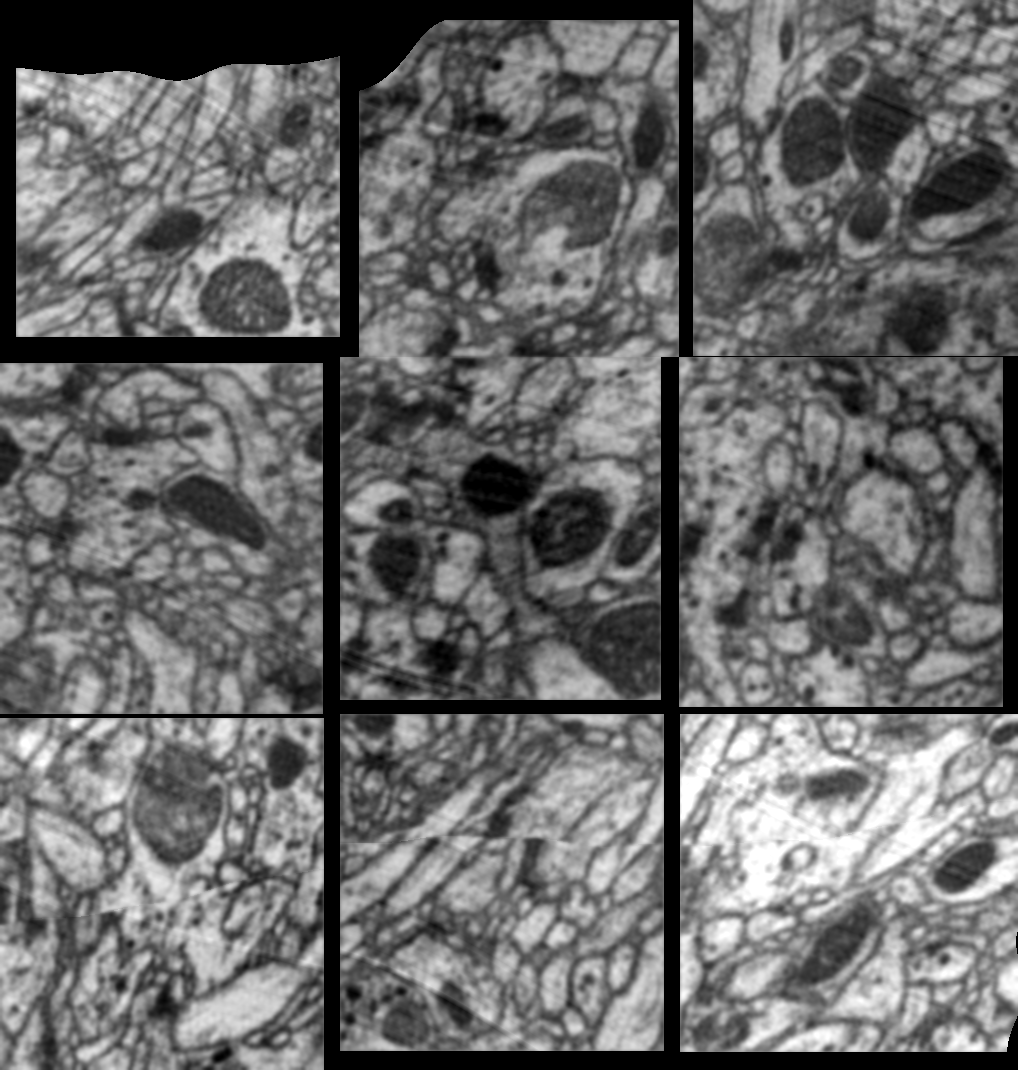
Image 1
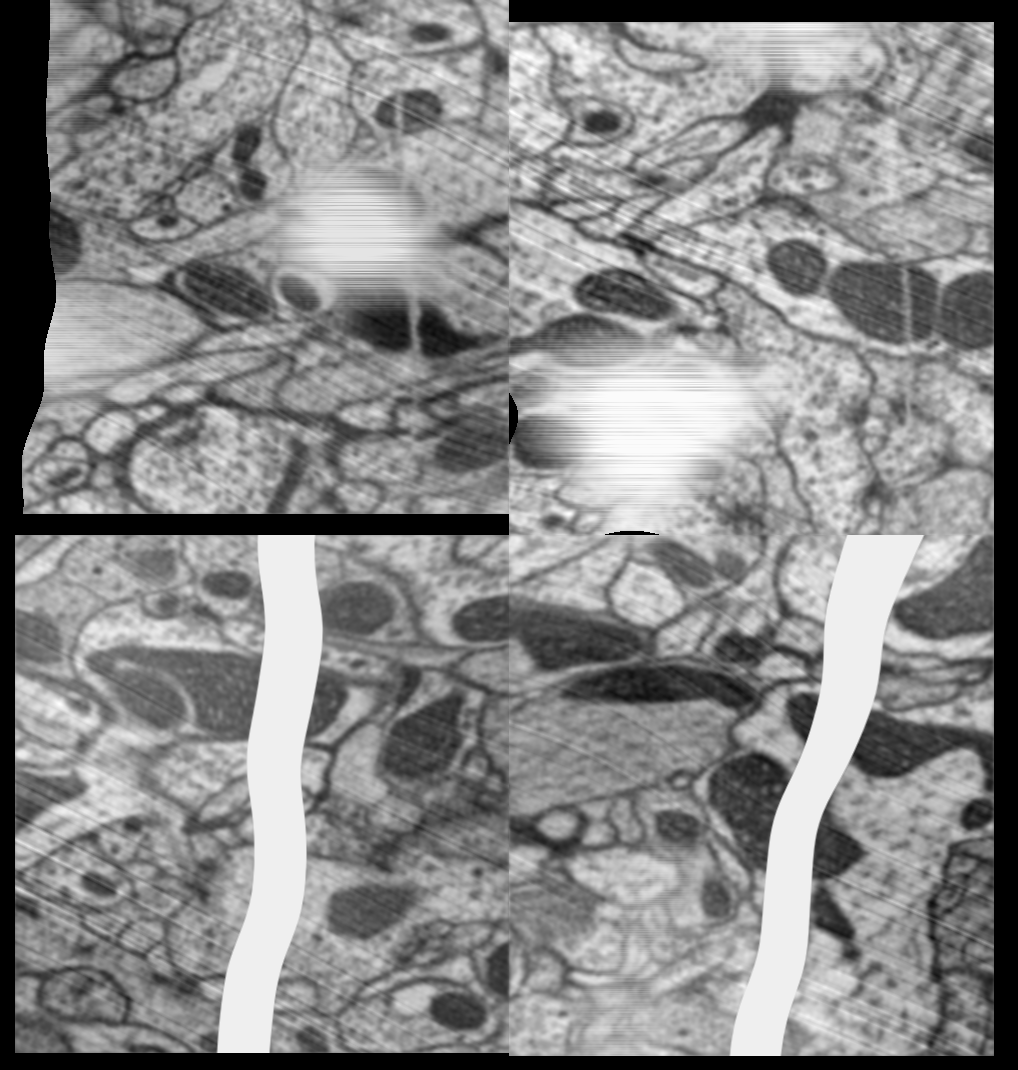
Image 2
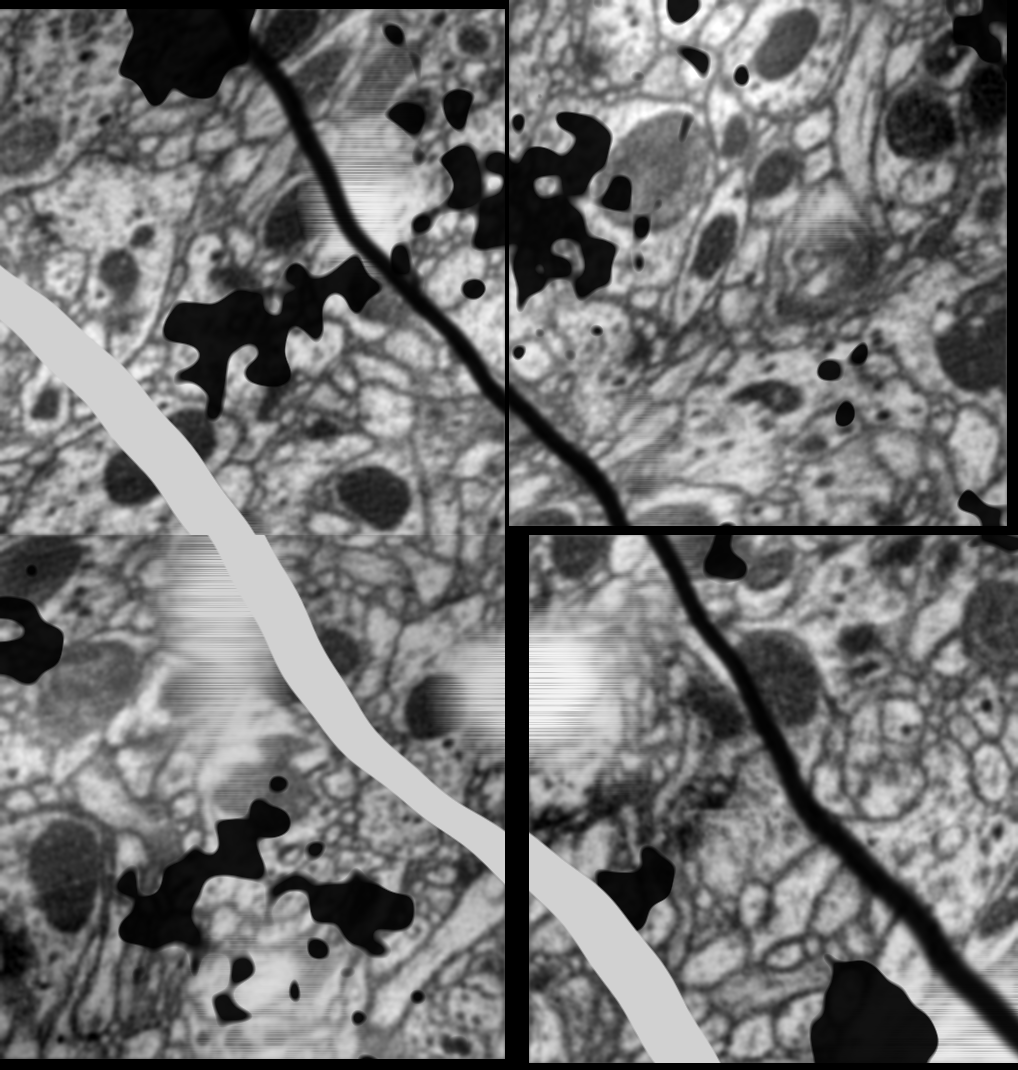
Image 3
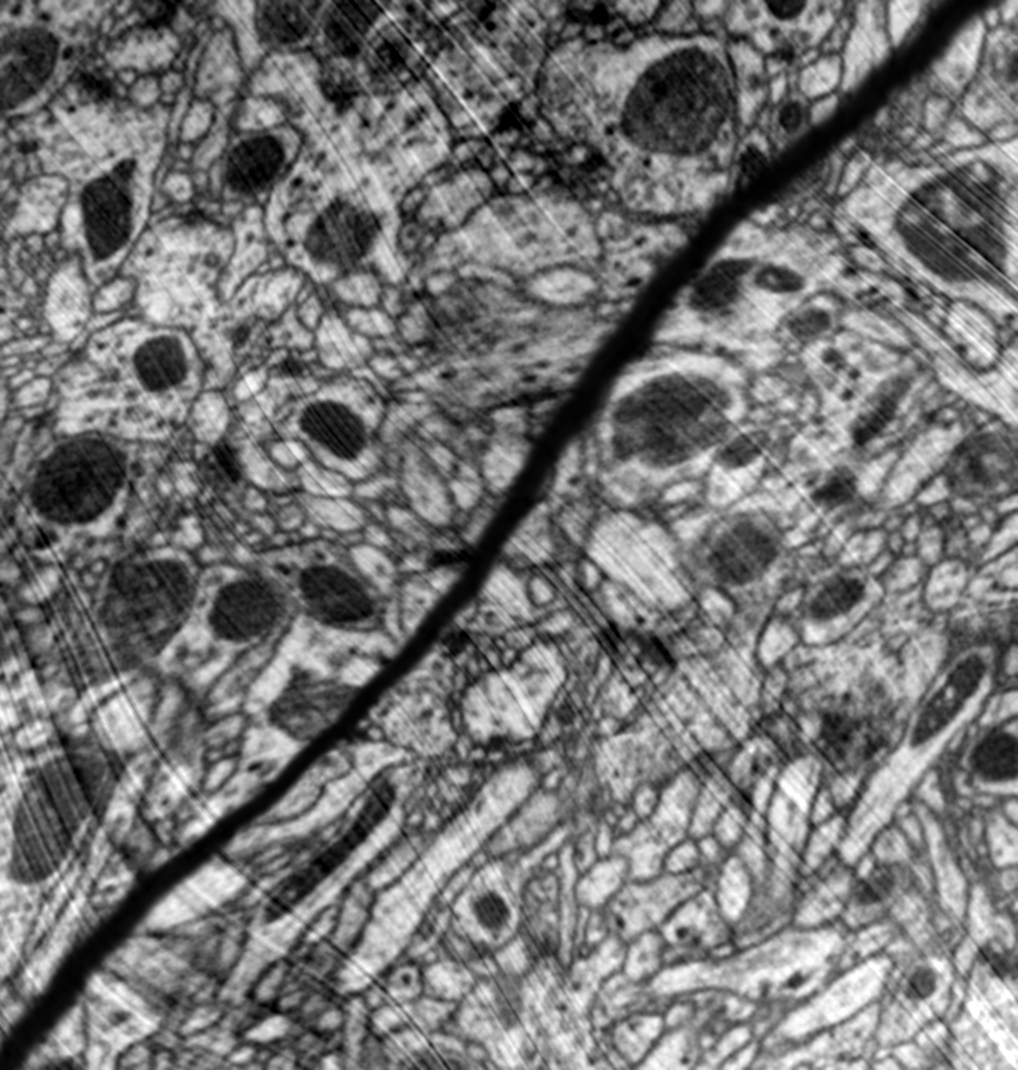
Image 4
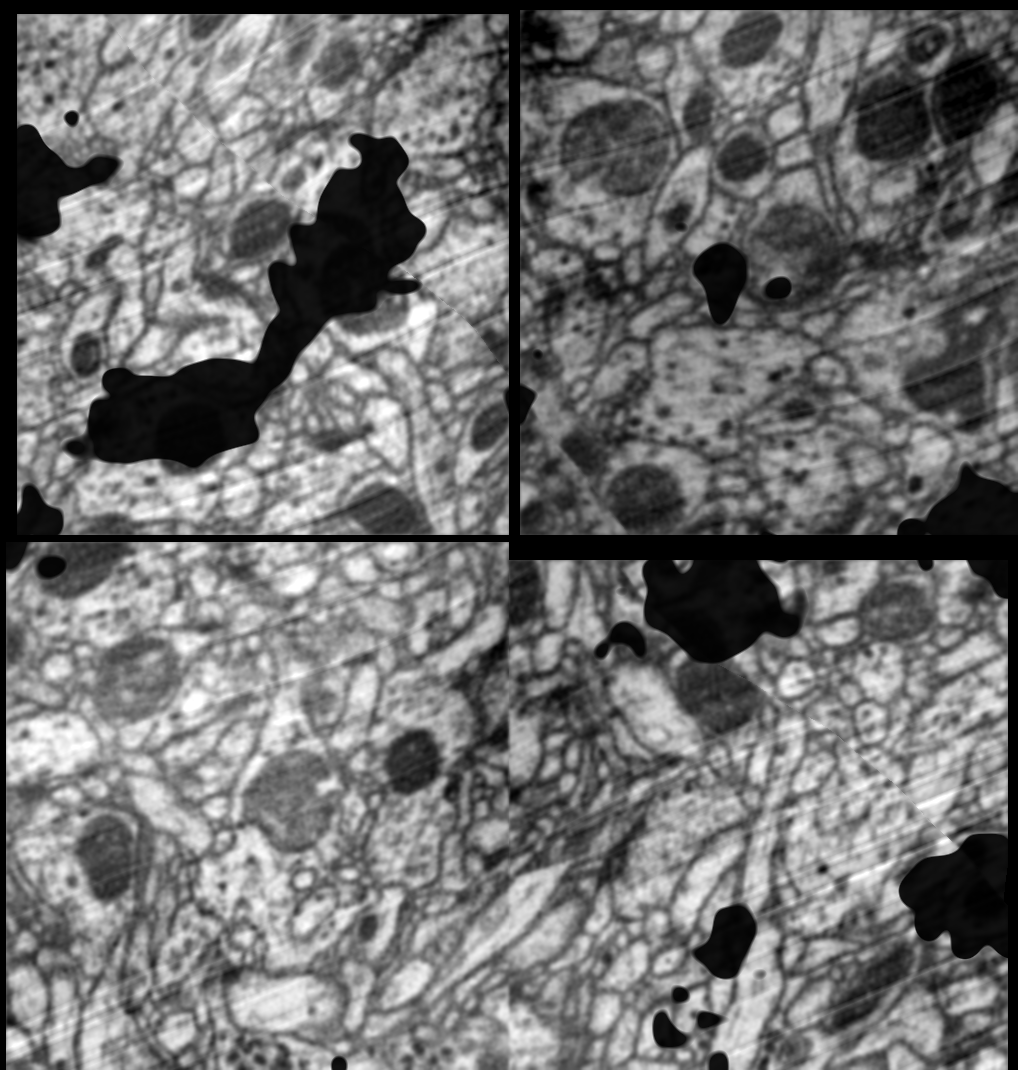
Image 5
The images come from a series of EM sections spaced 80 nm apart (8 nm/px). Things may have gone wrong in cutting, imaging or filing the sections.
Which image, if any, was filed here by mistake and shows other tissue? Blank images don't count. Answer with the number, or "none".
2

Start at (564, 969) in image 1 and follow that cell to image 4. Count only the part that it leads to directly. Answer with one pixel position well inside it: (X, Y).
(644, 957)

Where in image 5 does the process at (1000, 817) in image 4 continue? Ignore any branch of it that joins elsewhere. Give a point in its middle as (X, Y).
(980, 992)

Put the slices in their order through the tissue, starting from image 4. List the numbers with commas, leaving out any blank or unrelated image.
4, 3, 5, 1

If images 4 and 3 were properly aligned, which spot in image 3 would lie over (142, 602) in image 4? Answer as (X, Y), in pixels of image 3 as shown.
(84, 682)

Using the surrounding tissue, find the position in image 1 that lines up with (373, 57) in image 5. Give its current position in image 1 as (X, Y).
(318, 134)

